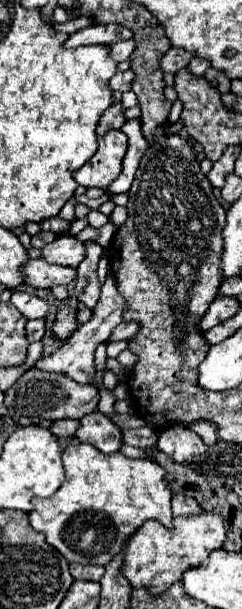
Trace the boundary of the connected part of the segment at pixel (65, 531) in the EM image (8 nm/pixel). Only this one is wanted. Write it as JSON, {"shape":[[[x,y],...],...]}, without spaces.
{"shape":[[[78,443],[64,449],[64,469],[66,469],[66,481],[52,497],[34,497],[34,509],[28,513],[28,521],[34,527],[34,531],[44,533],[46,541],[54,545],[68,561],[82,563],[82,565],[106,565],[124,545],[124,541],[148,519],[158,519],[162,525],[170,527],[172,523],[172,511],[170,511],[170,499],[172,491],[164,483],[166,471],[156,463],[148,459],[128,459],[122,453],[104,455],[92,445]]]}

